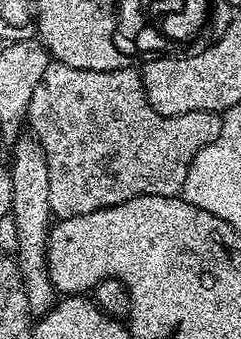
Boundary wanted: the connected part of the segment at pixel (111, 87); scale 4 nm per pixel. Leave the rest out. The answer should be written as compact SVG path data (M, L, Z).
M51 61L49 68L44 72L40 84L32 92L32 100L26 106L25 121L30 122L33 137L38 139L42 145L42 151L46 153L46 171L50 181L50 191L48 192L48 204L50 205L51 215L55 219L61 220L72 216L84 216L88 212L103 210L116 204L124 204L124 200L135 198L136 196L168 196L169 198L181 195L184 176L188 176L190 162L216 136L220 136L222 127L222 114L213 110L204 112L188 112L180 116L164 116L157 114L148 104L146 93L142 87L142 76L137 69L123 68L112 72L94 72L84 68L68 68L68 64L63 62Z

